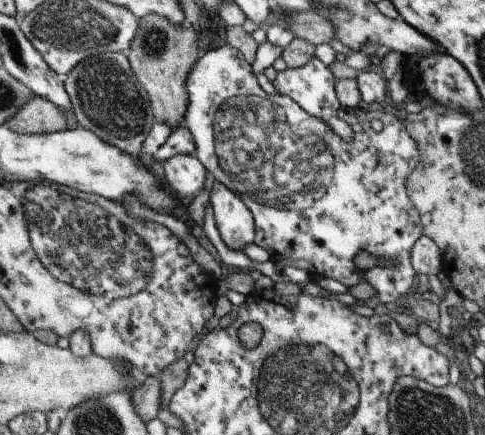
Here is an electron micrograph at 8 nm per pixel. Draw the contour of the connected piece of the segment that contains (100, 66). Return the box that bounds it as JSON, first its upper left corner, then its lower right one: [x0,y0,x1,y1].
[63,51,161,158]

